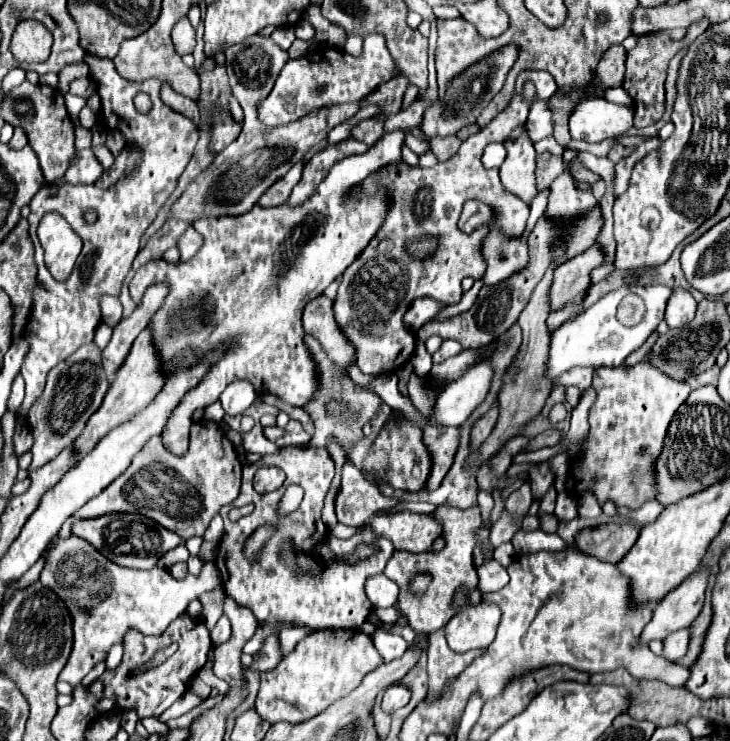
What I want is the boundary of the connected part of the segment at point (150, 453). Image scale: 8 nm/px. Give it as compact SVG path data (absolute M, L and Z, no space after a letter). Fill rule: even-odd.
M201 420L191 426L191 440L185 456L169 454L169 450L161 446L159 436L153 436L143 450L135 454L131 466L119 478L115 478L99 496L91 498L63 524L59 538L69 538L73 534L73 522L115 512L133 512L153 518L167 530L177 532L183 540L203 536L211 518L225 504L231 504L237 498L239 484L241 462L233 444L227 440L219 424Z

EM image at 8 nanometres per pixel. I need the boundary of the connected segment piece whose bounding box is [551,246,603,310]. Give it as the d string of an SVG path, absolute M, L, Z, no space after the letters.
M591 246L589 250L577 254L565 266L557 268L555 280L553 280L553 290L551 290L551 310L557 310L561 302L569 302L573 294L581 294L581 290L589 290L589 272L597 266L603 264L603 252L599 246Z

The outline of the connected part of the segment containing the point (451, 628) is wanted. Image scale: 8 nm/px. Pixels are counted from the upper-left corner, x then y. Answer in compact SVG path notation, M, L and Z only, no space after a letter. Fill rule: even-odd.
M479 602L455 614L447 624L447 644L455 652L487 647L495 638L501 612L491 602Z

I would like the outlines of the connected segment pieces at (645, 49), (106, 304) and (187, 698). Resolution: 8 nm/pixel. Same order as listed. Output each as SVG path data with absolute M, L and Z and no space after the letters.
M703 20L699 24L691 24L687 36L681 42L671 40L665 34L659 36L643 36L639 46L627 52L627 72L625 72L625 82L623 88L627 90L627 94L633 98L635 104L635 126L643 128L649 124L655 124L657 120L661 120L663 112L665 112L665 78L667 78L667 66L669 60L683 48L693 44L693 40L697 36L701 36L707 30L709 22Z
M117 296L101 298L101 317L103 322L109 322L109 326L115 326L121 320L121 302Z
M186 691L169 710L163 712L161 716L159 716L159 720L161 722L166 723L168 720L172 718L177 718L177 716L181 716L181 714L185 714L185 712L189 712L193 706L199 706L203 699L193 694L191 691Z

